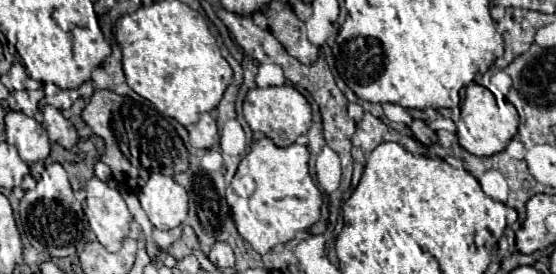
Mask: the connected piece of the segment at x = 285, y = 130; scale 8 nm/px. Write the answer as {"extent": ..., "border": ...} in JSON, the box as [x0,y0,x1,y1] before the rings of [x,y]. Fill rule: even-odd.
{"extent":[244,86,312,146],"border":[[[268,86],[254,88],[244,98],[244,118],[248,126],[256,132],[264,132],[276,146],[290,146],[298,136],[306,134],[312,126],[312,110],[308,100],[294,86]]]}

